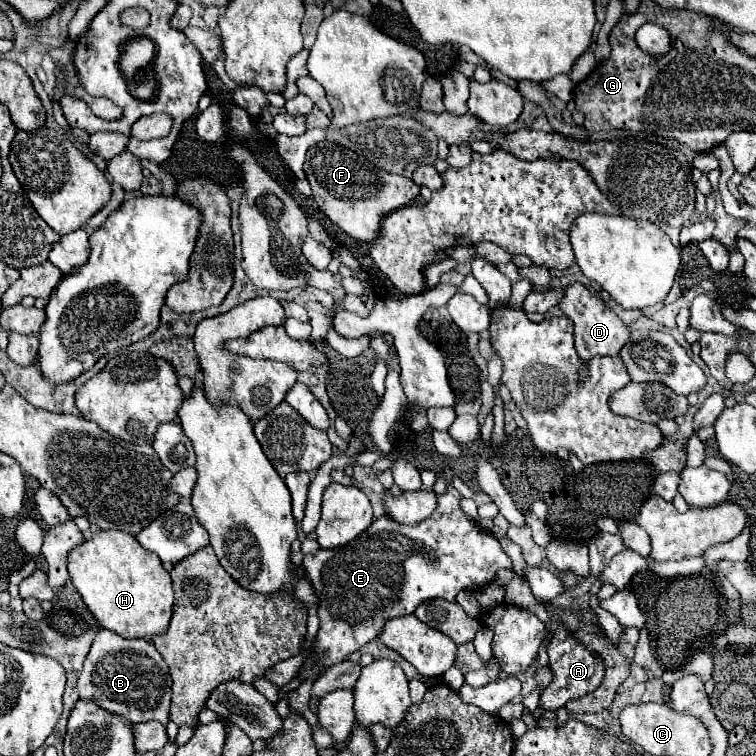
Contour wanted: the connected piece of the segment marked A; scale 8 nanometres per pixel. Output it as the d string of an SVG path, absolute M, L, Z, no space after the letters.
M563 622L557 624L557 630L551 638L551 644L547 646L547 652L549 652L549 668L553 672L553 680L541 694L541 702L539 702L535 718L541 716L541 710L557 710L557 708L563 708L571 700L591 694L595 688L601 686L601 682L605 678L603 658L599 660L597 652L591 652L581 642L577 642L575 634Z

